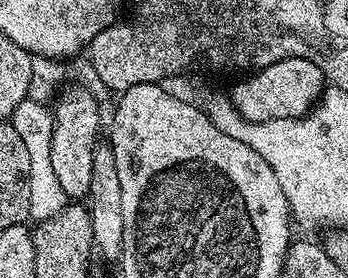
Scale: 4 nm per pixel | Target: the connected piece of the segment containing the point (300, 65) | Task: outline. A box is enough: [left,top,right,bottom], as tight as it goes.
[228,56,324,120]

